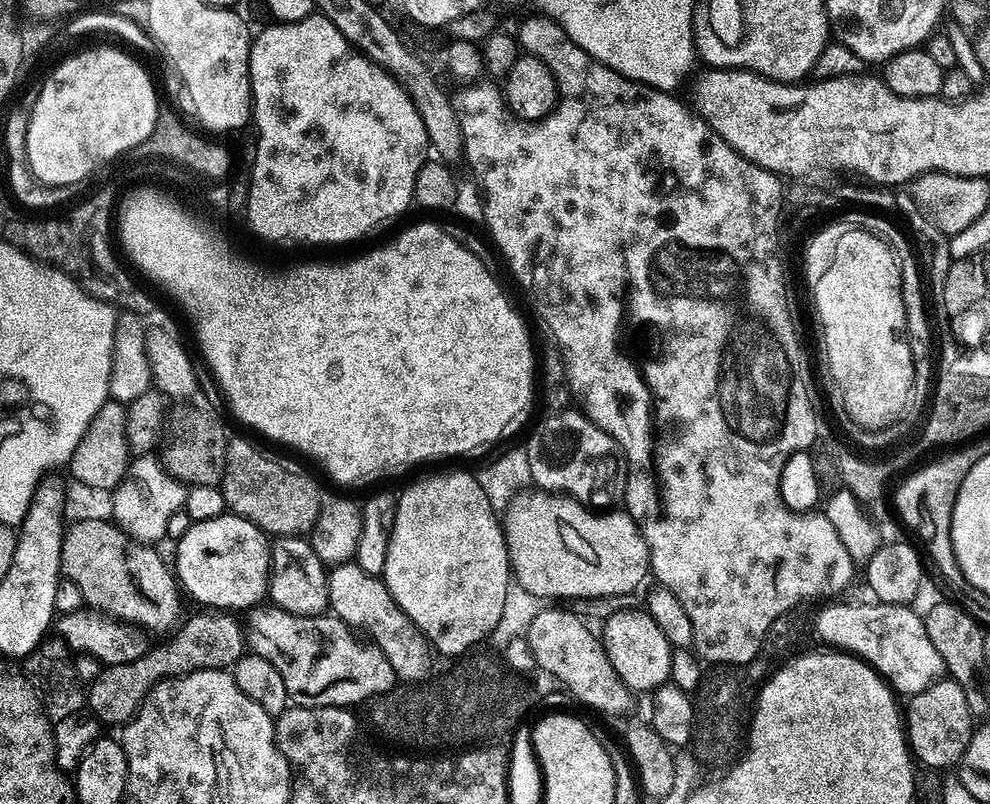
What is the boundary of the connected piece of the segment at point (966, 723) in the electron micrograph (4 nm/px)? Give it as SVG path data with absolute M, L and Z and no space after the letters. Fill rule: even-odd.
M941 678L911 697L906 704L906 739L911 755L928 768L959 765L974 731L973 709L968 707L968 693L951 678Z

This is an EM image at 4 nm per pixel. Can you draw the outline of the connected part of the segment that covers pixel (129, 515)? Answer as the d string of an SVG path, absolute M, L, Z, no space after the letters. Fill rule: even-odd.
M155 455L135 457L128 465L128 473L116 485L111 493L113 510L111 519L116 527L122 529L133 540L149 546L155 540L167 537L166 522L170 522L170 514L181 511L188 488L176 480L164 469Z

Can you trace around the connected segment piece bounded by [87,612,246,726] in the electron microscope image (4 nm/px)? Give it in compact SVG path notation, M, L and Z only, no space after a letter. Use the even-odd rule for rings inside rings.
M202 612L200 616L186 618L172 638L158 646L153 645L142 658L105 665L101 674L90 682L87 691L87 705L91 713L105 725L120 726L135 716L146 693L159 681L202 669L231 669L245 653L246 638L239 621L228 616L231 615Z

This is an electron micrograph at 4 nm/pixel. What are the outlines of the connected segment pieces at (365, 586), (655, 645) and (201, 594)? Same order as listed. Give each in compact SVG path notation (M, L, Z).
M354 562L339 564L329 573L328 604L331 613L344 624L366 628L372 634L373 645L390 662L401 683L423 683L431 677L433 649L413 620L394 602L383 579L366 574Z
M626 609L603 621L602 628L602 643L606 654L629 690L636 694L651 694L660 685L669 683L673 647L666 634L658 630L658 622L654 622L654 618L650 618L647 611Z
M225 514L218 518L206 518L205 520L197 520L190 525L186 530L186 534L182 534L180 540L175 541L174 548L176 548L176 564L174 563L174 575L178 581L179 587L183 589L185 593L188 592L197 600L200 604L208 610L232 610L228 608L244 608L243 610L251 610L261 603L268 595L268 570L272 567L272 553L270 551L269 537L264 533L262 529L254 522L250 522L246 518L241 516L234 516L231 514Z

